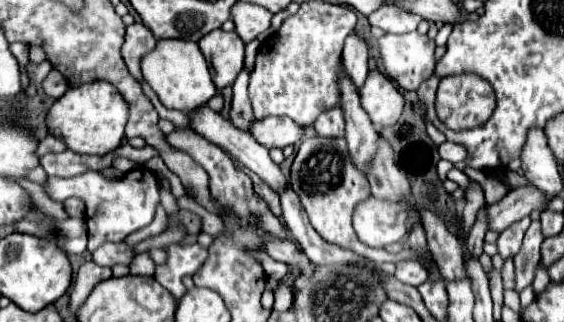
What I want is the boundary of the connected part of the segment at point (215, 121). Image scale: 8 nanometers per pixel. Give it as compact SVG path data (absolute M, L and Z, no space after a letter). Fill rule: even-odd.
M206 105L200 107L200 109L196 109L194 119L192 119L192 129L194 129L198 135L202 135L202 137L206 137L208 141L212 141L214 145L218 145L218 147L222 147L222 149L228 149L232 155L236 155L248 169L252 169L256 175L260 175L276 193L280 193L280 191L286 187L286 179L284 179L280 167L270 159L268 149L262 147L262 145L258 145L250 133L238 131L238 129L236 129L234 125L230 125L230 121L226 121L220 113L210 111Z

